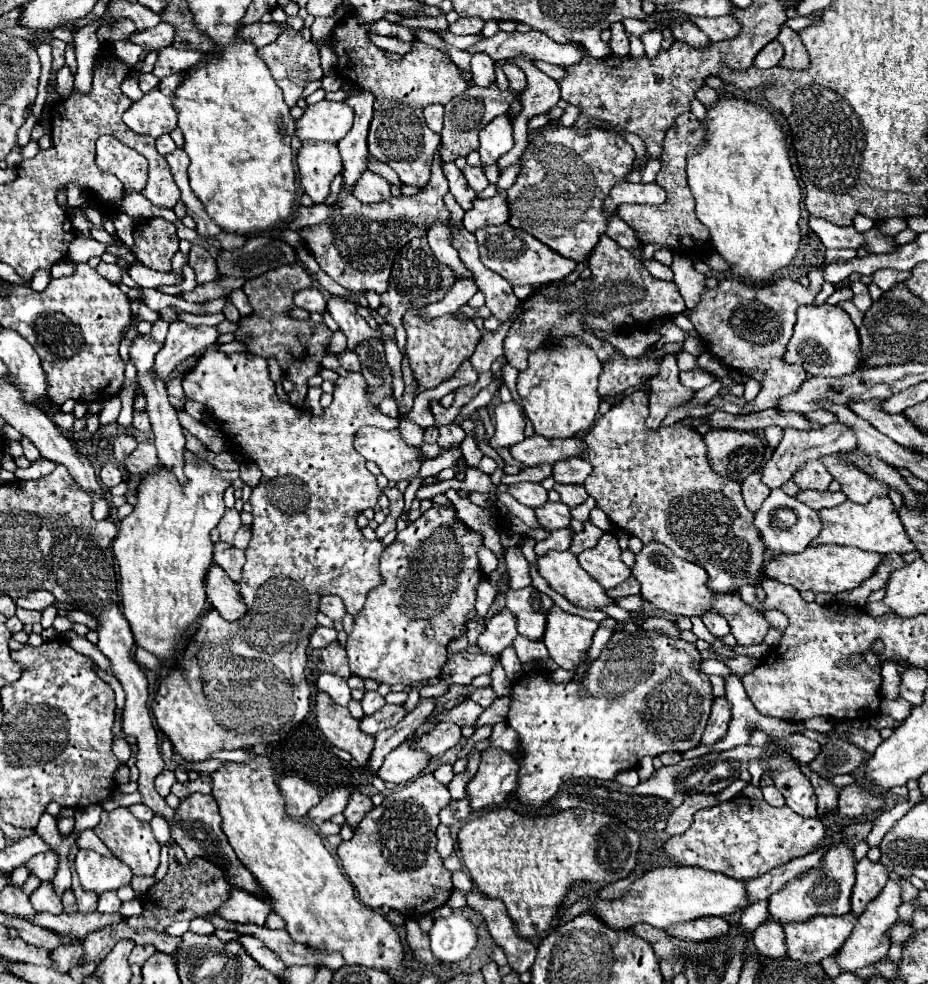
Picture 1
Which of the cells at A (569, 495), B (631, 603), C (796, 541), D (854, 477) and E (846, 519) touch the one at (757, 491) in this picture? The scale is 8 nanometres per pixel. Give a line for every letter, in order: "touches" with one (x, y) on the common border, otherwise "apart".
A: apart
B: apart
C: touches (763, 502)
D: apart
E: apart

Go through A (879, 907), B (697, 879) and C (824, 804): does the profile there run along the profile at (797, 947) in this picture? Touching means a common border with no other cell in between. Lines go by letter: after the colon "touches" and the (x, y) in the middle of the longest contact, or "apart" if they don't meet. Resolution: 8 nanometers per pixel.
A: touches (846, 939)
B: apart
C: apart

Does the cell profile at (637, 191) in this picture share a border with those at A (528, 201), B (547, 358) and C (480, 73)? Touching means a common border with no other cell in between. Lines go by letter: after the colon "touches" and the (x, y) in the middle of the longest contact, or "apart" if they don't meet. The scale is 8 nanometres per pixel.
A: touches (608, 195)
B: apart
C: apart

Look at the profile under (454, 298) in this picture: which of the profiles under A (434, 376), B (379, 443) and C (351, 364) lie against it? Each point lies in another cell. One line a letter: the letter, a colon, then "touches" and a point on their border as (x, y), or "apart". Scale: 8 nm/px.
A: touches (431, 318)
B: apart
C: apart

